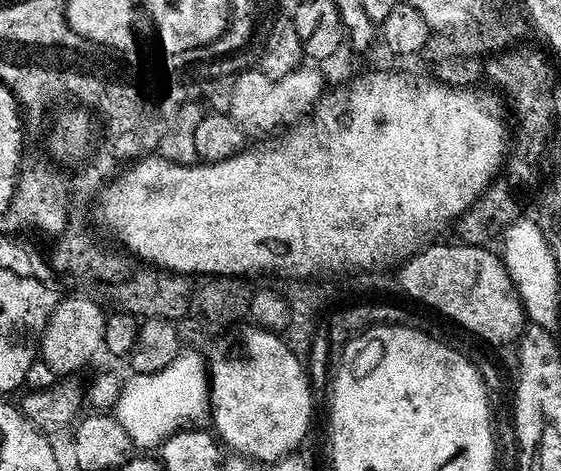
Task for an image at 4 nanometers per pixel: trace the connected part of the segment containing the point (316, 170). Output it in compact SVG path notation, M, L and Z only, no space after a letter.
M367 72L363 76L354 75L340 86L326 91L308 116L288 125L280 134L270 135L254 143L257 144L254 148L253 145L246 146L242 152L223 162L175 164L165 160L160 154L150 154L132 161L124 170L118 171L98 194L97 220L105 227L106 234L111 239L118 240L126 249L121 248L130 257L138 256L142 265L168 273L180 273L186 278L193 278L196 272L201 278L240 278L244 272L293 272L297 276L306 276L308 272L341 272L341 268L381 268L385 264L400 266L416 252L434 243L440 237L437 235L468 211L502 171L503 161L507 156L507 128L505 132L504 126L497 121L496 114L475 92L468 87L449 87L429 78L416 80L415 77L404 76L401 72Z

